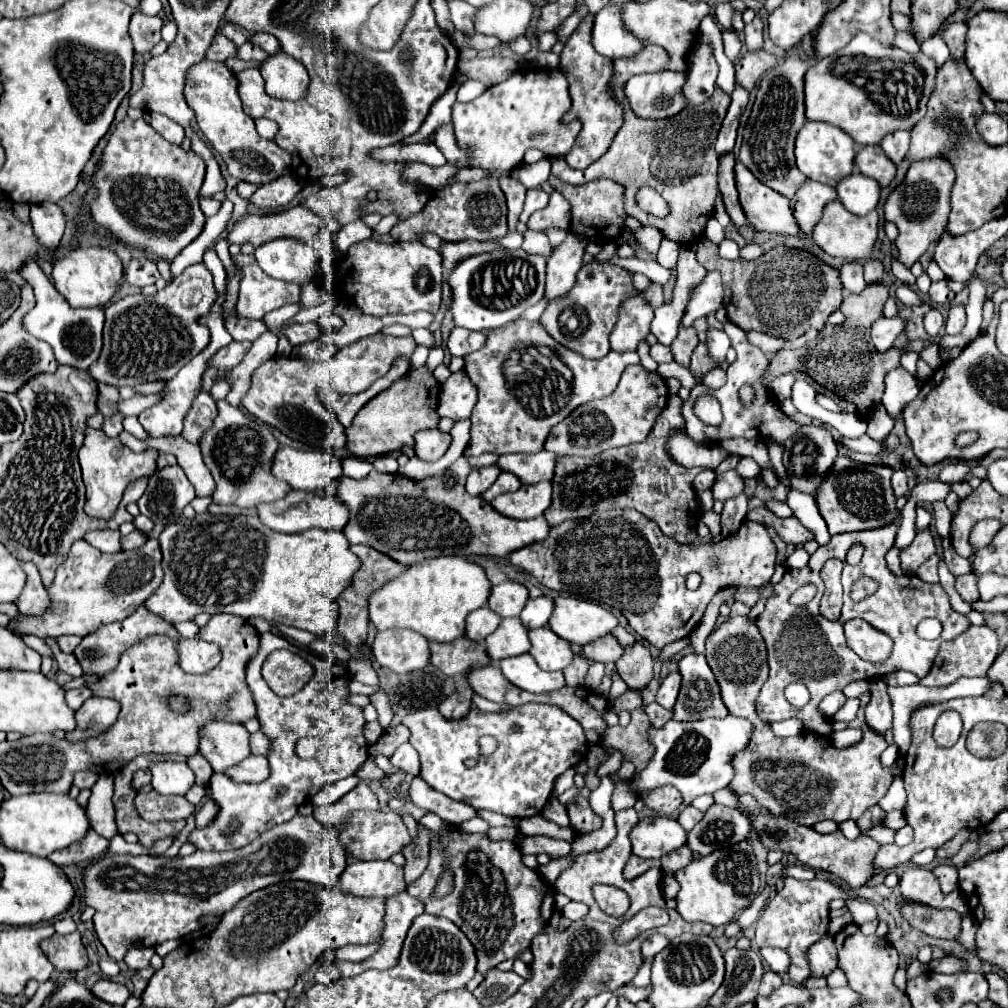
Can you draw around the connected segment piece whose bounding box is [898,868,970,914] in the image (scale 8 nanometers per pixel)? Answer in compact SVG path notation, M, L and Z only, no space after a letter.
M926 868L904 870L904 874L900 876L898 890L906 902L918 902L918 904L938 908L938 910L950 908L950 910L956 910L960 914L966 914L970 910L964 894L960 890L954 890L950 894L942 894L938 880Z

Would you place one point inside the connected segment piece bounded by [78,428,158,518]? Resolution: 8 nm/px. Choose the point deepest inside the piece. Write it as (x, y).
(108, 466)

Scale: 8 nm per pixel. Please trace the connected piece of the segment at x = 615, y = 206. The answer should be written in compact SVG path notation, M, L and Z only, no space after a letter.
M550 176L548 182L552 184L552 188L556 192L560 192L572 206L572 222L570 222L570 230L574 230L574 234L584 236L590 242L598 242L598 244L608 244L614 242L622 230L622 216L624 216L624 204L622 204L622 194L624 194L624 186L620 186L618 182L612 180L590 180L582 186L572 186L564 180L560 180L558 176Z

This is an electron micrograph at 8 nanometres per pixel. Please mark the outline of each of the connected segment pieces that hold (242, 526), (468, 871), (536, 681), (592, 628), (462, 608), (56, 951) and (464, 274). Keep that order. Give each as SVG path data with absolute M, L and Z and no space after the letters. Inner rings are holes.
M198 514L192 522L188 520L188 524L166 526L160 534L160 548L164 580L144 606L168 622L184 622L200 612L226 612L246 620L262 616L276 624L302 628L312 634L334 632L338 618L336 598L360 566L358 556L350 552L350 544L342 532L312 528L298 534L280 534L264 526L256 516Z
M444 824L440 832L430 830L428 868L408 886L408 894L420 898L428 914L450 918L470 938L476 946L478 972L482 974L528 948L532 936L548 924L554 912L552 886L538 872L524 866L516 842L490 840L486 834L470 834L456 824ZM444 856L448 856L448 866L454 870L456 886L448 898L432 898Z
M530 654L504 658L500 662L500 670L508 682L528 692L552 692L566 686L562 672L540 670Z
M556 596L550 628L570 644L584 646L600 636L606 636L618 624L616 616L588 600L574 596Z
M436 556L410 564L400 576L374 590L370 596L370 620L378 630L410 628L434 642L452 642L464 634L466 616L488 602L490 582L484 570L460 556Z
M78 932L54 934L52 938L42 942L42 950L48 956L48 960L54 964L56 972L63 972L57 978L58 984L62 984L66 979L75 978L72 972L78 972L88 964L88 956ZM64 970L72 970L72 972L64 972Z
M522 248L510 252L484 252L460 260L446 276L446 282L452 290L450 312L454 316L454 324L466 330L490 330L520 318L526 308L544 296L546 258L528 254Z

